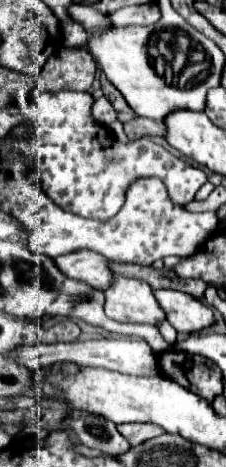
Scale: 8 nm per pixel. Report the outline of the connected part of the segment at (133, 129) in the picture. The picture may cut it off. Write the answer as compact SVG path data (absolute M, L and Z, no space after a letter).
M134 118L132 122L124 124L124 130L128 132L130 138L142 138L142 136L162 136L162 138L166 138L164 122L148 120L148 118Z

